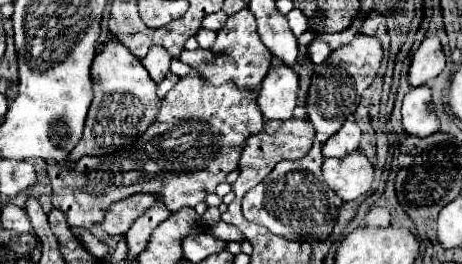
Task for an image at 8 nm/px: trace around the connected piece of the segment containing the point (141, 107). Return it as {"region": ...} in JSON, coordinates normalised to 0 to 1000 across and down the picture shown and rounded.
{"region":[[[238,152],[208,205],[199,235],[199,311],[203,379],[190,417],[186,485],[169,553],[143,598],[147,621],[169,606],[173,591],[229,591],[286,553],[346,424],[351,379],[338,356],[338,311],[320,288],[307,235],[268,167],[251,152]]]}

